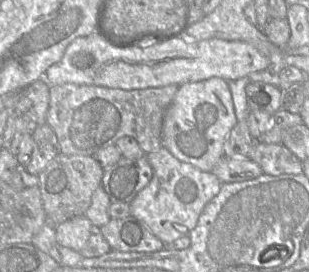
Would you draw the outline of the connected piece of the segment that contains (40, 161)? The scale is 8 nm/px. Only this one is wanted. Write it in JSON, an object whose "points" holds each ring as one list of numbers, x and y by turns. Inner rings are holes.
{"points":[[48,124,36,128,32,138,33,150,25,170,32,175,38,175,60,153,60,148,56,134]]}

